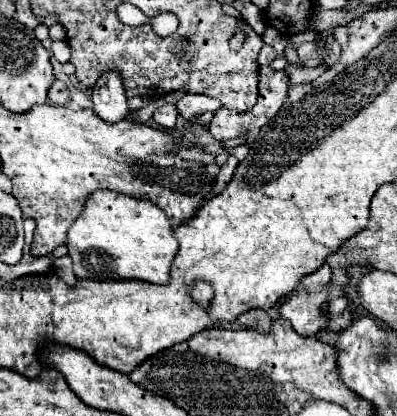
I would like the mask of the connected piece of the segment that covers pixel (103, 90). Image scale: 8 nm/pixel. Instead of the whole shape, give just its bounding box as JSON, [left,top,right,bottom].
[91,74,129,124]

